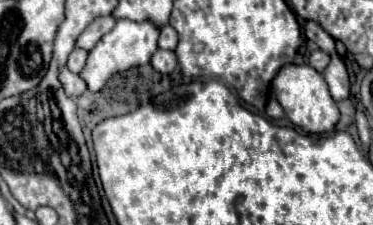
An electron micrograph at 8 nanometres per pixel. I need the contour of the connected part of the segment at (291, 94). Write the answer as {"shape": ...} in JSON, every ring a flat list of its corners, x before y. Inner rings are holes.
{"shape":[[287,64,285,68,281,68,281,72,277,72,277,76,271,82,271,88,275,92,277,102,285,110,287,118,295,126,299,126,311,134,329,132,335,128,335,124,339,120,339,110,329,94,325,78,315,68,311,68,307,64]]}

